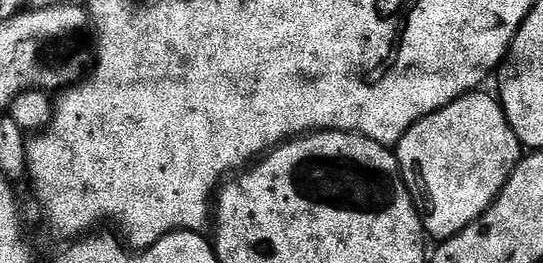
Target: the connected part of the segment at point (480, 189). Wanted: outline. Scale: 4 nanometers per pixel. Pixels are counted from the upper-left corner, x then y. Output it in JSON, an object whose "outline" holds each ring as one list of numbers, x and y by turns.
{"outline":[[469,92,464,94,458,100,446,104,446,108,442,108,422,120,418,120,418,124,410,127,402,136,402,140,396,143,394,147,394,153,400,165,400,175,404,178,404,183,410,192,412,202,416,205,416,210,420,214,420,222,424,225,425,235,427,235,429,239,436,238,435,240,443,240,445,238,453,238,455,234,462,232,462,228,474,224,474,220,478,220,492,206,492,201,502,192,506,180,510,180,514,168,521,160,522,147,518,136,514,136,514,128,510,128,510,124,506,120,506,112,503,106,500,105,499,101,497,101,493,95,491,98,488,94,480,93,484,92]]}

